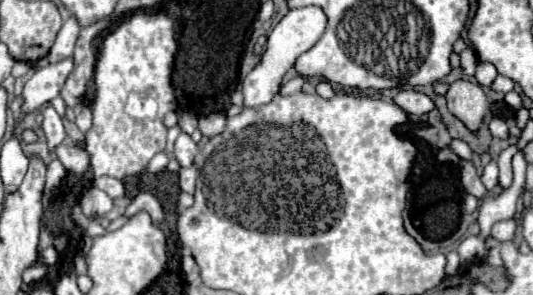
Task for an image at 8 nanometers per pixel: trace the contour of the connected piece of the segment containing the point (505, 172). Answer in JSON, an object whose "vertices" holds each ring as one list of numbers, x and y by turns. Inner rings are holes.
{"vertices":[[510,145,506,151,500,153,500,159,498,159,498,167,500,167,500,187,510,187,512,185,512,155,516,153,516,145]]}

